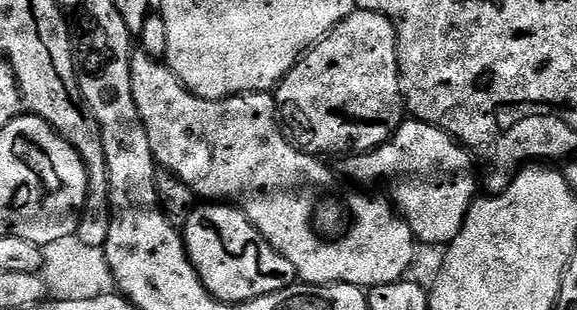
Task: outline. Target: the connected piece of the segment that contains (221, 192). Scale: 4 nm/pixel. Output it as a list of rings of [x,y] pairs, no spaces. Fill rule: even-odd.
[[[140,49],[134,50],[131,55],[131,93],[135,93],[135,109],[139,109],[139,117],[143,117],[143,125],[147,129],[147,141],[151,141],[154,160],[164,170],[179,176],[193,190],[194,196],[201,198],[202,195],[202,200],[220,201],[226,205],[238,207],[249,218],[251,225],[255,225],[255,229],[259,229],[259,233],[267,241],[267,245],[271,245],[271,249],[283,253],[283,257],[287,257],[287,261],[291,261],[291,265],[295,265],[295,273],[302,284],[322,287],[328,283],[350,283],[356,287],[368,289],[384,283],[399,283],[408,276],[409,267],[418,251],[419,244],[404,215],[384,194],[382,194],[383,196],[364,195],[361,192],[364,190],[347,185],[346,180],[338,172],[337,176],[325,164],[328,162],[294,147],[279,122],[277,100],[272,94],[255,91],[248,95],[233,95],[229,99],[204,99],[186,89],[175,77],[175,73],[169,68],[168,63],[160,59],[153,59],[146,51]]]

